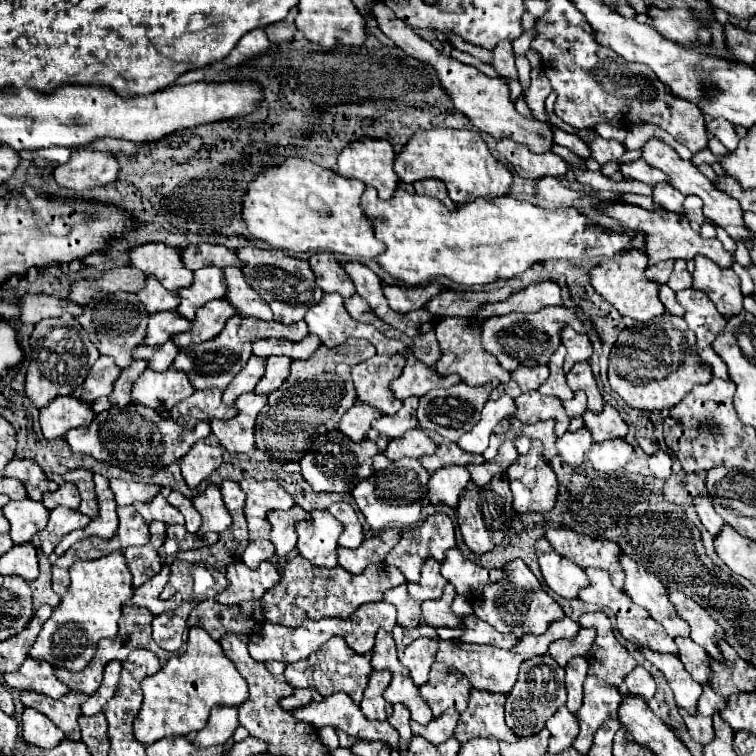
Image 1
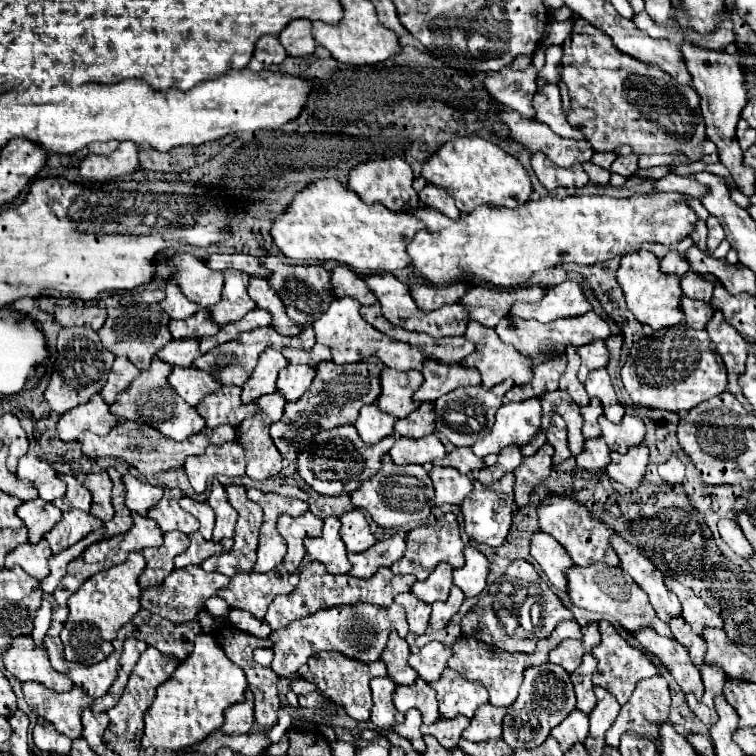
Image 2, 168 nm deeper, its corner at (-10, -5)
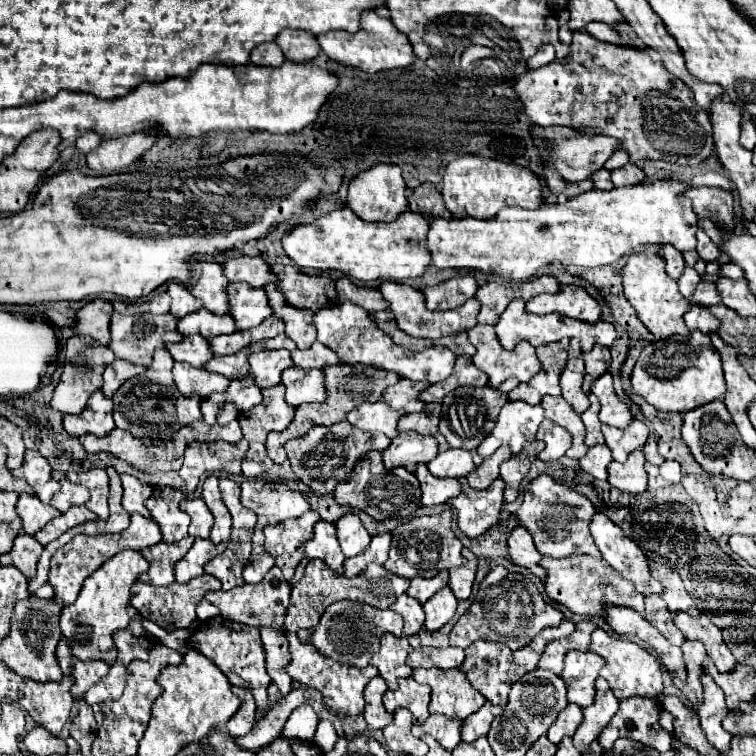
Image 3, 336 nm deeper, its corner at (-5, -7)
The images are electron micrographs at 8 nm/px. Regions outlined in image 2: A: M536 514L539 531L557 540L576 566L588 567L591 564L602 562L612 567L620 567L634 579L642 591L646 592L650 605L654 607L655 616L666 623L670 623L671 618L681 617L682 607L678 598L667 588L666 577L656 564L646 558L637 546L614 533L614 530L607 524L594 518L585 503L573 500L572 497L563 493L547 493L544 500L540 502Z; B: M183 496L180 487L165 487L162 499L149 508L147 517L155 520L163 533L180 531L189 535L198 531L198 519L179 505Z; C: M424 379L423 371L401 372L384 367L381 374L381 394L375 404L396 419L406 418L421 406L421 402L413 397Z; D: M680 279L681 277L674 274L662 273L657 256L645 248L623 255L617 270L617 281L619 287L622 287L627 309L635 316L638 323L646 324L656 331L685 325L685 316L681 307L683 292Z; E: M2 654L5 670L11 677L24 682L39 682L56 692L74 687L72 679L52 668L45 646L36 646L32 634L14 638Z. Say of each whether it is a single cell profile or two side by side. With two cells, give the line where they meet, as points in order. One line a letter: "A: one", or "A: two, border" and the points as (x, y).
A: two, border (615, 533), (609, 538), (609, 543), (619, 559), (620, 566)
B: one
C: one
D: one
E: one

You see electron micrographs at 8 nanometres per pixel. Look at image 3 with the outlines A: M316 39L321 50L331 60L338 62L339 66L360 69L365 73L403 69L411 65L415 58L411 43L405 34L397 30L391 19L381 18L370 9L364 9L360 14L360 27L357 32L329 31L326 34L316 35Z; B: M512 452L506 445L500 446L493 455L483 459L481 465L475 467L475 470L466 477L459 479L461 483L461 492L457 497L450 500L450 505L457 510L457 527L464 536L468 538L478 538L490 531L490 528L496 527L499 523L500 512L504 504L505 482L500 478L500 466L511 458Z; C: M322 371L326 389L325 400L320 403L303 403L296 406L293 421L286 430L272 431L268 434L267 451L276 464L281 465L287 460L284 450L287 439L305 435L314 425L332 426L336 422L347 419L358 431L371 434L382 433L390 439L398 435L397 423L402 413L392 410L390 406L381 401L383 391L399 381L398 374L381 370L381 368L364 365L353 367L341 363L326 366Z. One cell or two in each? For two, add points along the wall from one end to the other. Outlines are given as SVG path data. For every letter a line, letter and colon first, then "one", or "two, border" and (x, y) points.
A: one
B: two, border (466, 477), (467, 482), (476, 489), (484, 489), (497, 477), (499, 478)
C: two, border (380, 400), (361, 403), (353, 408), (345, 416), (346, 418)

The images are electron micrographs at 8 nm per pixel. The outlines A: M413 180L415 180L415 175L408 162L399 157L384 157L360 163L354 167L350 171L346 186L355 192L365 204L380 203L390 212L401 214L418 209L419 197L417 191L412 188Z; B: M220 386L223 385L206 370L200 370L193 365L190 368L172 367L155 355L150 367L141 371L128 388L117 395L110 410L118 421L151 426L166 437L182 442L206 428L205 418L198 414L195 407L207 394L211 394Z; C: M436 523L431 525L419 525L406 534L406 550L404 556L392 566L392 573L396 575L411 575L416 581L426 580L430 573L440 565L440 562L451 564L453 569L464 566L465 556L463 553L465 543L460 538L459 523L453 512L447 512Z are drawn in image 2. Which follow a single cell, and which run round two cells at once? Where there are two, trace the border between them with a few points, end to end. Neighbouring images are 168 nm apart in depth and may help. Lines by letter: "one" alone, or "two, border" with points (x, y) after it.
A: one
B: two, border (173, 367), (166, 376), (166, 380), (188, 404), (194, 407)
C: one

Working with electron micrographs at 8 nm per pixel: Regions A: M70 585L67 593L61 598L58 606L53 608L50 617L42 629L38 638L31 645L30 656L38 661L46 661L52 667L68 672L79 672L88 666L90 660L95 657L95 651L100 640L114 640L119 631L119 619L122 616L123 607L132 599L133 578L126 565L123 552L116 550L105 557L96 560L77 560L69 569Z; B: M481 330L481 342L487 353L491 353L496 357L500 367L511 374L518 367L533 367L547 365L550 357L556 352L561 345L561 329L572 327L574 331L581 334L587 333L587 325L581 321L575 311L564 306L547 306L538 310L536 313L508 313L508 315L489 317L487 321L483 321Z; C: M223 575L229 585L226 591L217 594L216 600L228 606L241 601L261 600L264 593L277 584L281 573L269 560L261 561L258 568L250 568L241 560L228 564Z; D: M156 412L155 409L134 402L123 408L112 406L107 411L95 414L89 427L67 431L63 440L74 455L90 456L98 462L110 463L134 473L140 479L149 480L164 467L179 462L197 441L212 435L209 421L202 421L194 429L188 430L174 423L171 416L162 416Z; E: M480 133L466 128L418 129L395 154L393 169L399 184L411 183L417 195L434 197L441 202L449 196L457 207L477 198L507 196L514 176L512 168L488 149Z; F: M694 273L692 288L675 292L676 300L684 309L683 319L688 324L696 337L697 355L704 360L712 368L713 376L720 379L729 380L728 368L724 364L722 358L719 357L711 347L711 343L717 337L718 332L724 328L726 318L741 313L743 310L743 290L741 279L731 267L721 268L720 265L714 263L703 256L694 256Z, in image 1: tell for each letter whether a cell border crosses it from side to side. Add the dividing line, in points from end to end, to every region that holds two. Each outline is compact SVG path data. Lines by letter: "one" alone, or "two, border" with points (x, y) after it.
A: one
B: one
C: one
D: one
E: two, border (411, 183), (419, 178), (433, 177), (443, 182), (444, 188), (449, 195)
F: two, border (692, 288), (702, 291), (711, 300), (717, 311), (725, 318)

